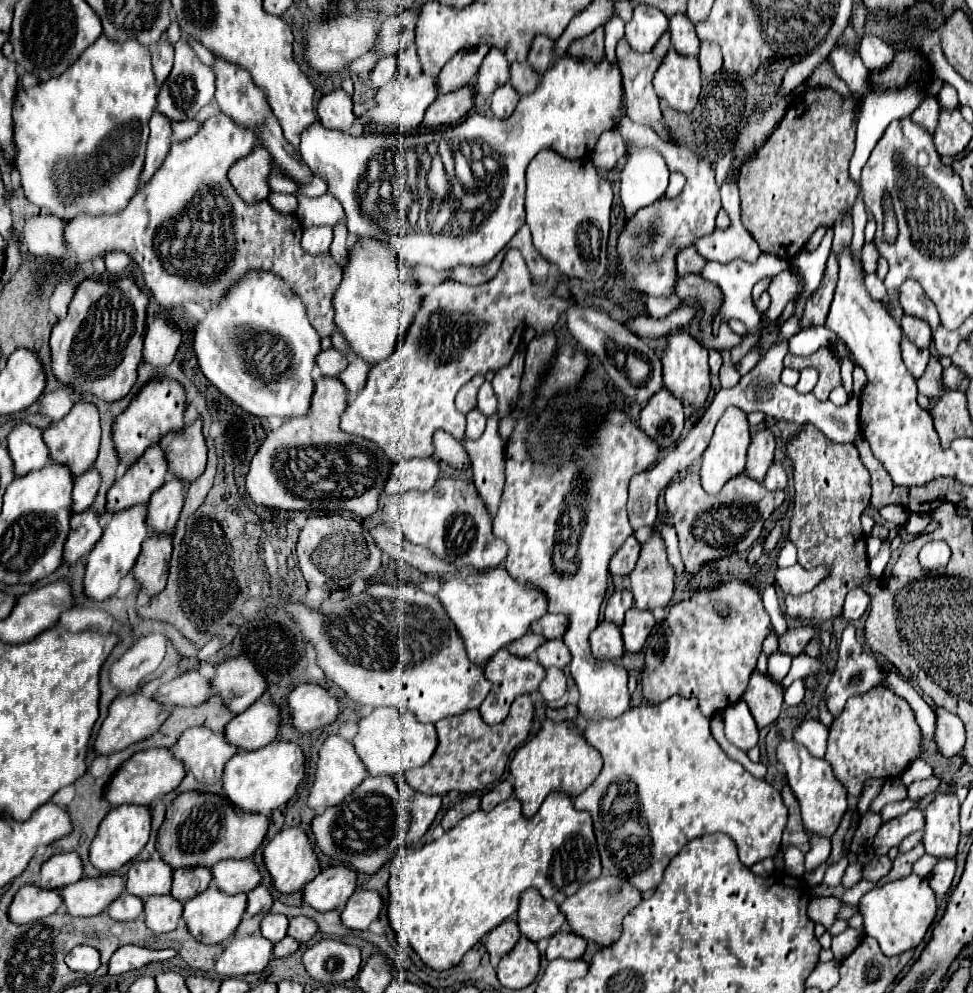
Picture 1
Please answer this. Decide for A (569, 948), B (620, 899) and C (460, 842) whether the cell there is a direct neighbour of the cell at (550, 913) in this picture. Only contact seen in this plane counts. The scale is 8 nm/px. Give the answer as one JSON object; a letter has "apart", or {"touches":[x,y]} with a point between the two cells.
{"A":{"touches":[557,932]},"B":{"touches":[563,914]},"C":{"touches":[537,891]}}

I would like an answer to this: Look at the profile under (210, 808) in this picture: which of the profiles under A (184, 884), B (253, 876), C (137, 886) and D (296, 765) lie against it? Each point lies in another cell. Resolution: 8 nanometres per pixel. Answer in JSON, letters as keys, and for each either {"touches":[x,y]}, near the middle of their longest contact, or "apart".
{"A":{"touches":[192,867]},"B":{"touches":[228,859]},"C":{"touches":[164,861]},"D":{"touches":[241,809]}}

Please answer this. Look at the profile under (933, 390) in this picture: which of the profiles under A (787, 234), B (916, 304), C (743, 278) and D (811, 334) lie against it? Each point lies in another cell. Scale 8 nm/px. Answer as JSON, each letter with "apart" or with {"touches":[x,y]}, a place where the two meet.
{"A":"apart","B":"apart","C":"apart","D":"apart"}

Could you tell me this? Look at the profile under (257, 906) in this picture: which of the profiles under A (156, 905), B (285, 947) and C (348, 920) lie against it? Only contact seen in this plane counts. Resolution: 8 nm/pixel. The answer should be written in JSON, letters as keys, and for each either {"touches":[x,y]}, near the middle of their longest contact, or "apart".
{"A":"apart","B":"apart","C":"apart"}

